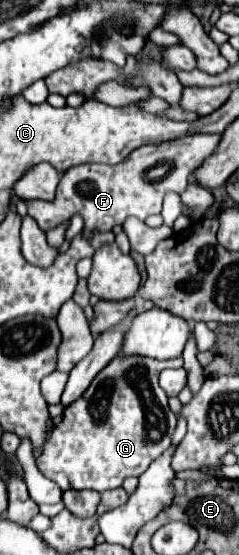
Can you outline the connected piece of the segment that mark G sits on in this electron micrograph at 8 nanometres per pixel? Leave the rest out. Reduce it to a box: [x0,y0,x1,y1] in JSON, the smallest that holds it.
[37,355,183,491]

